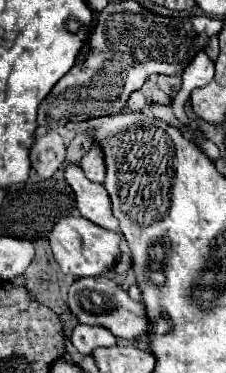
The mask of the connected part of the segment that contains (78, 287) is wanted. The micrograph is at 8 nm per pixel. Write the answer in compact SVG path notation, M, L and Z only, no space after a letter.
M84 277L74 281L68 293L68 305L80 323L106 327L120 339L138 339L140 335L150 331L150 317L144 303L130 299L130 295L108 277Z

